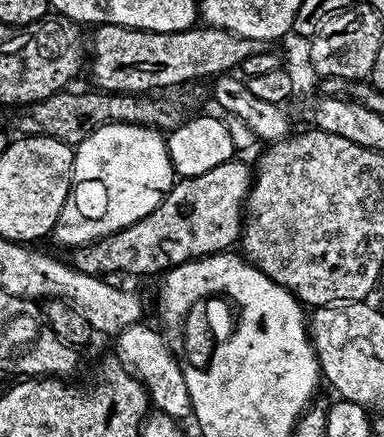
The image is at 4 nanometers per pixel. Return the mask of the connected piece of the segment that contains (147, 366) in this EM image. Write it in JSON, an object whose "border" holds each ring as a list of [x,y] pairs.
{"border":[[[147,323],[131,325],[118,334],[115,334],[115,360],[127,367],[132,376],[139,379],[148,392],[148,400],[159,412],[177,419],[184,419],[192,413],[190,391],[186,391],[186,379],[180,370],[180,362],[172,354],[172,349],[164,340],[163,332],[159,328],[151,329]]]}

